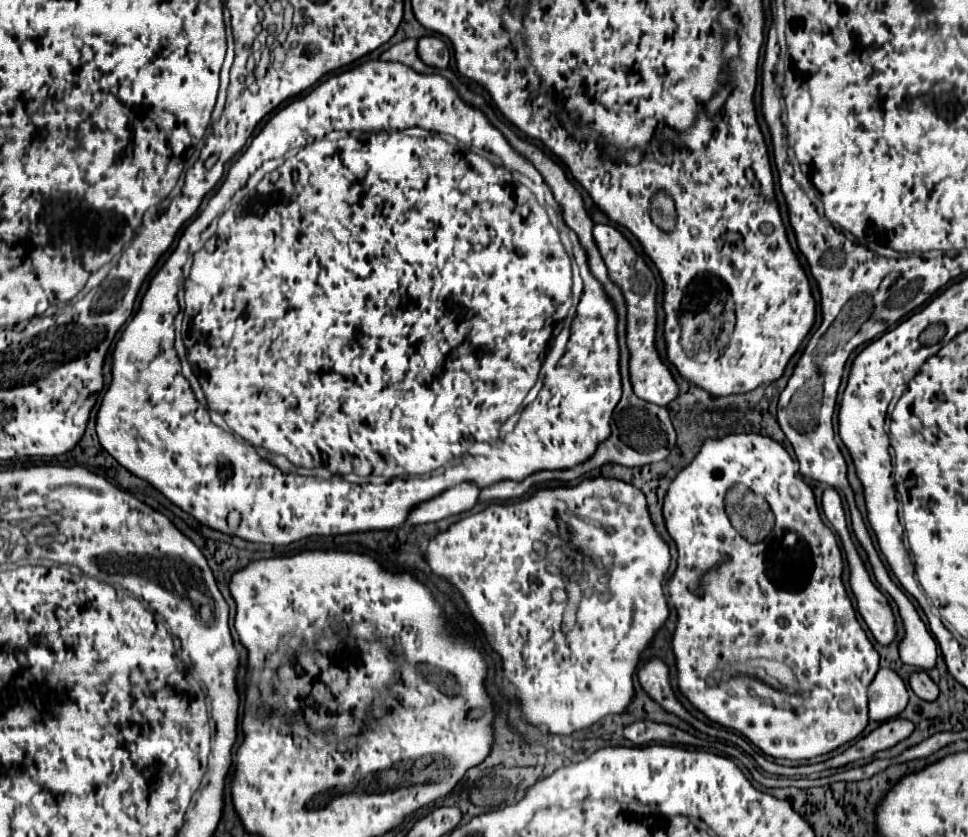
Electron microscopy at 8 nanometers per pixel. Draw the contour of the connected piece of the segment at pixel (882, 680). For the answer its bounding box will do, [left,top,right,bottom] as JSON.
[868,669,908,721]

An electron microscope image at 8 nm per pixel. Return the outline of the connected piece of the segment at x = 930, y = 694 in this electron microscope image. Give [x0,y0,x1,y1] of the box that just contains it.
[910,671,938,701]

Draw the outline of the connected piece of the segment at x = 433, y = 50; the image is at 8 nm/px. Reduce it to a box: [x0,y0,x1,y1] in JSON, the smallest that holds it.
[418,37,450,69]

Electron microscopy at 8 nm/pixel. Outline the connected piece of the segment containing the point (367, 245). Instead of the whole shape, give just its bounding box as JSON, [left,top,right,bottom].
[96,59,622,545]

